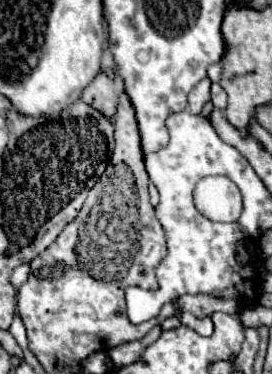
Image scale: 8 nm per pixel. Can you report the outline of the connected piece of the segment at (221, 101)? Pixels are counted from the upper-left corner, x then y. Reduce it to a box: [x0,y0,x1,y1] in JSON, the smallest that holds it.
[211,84,227,110]

